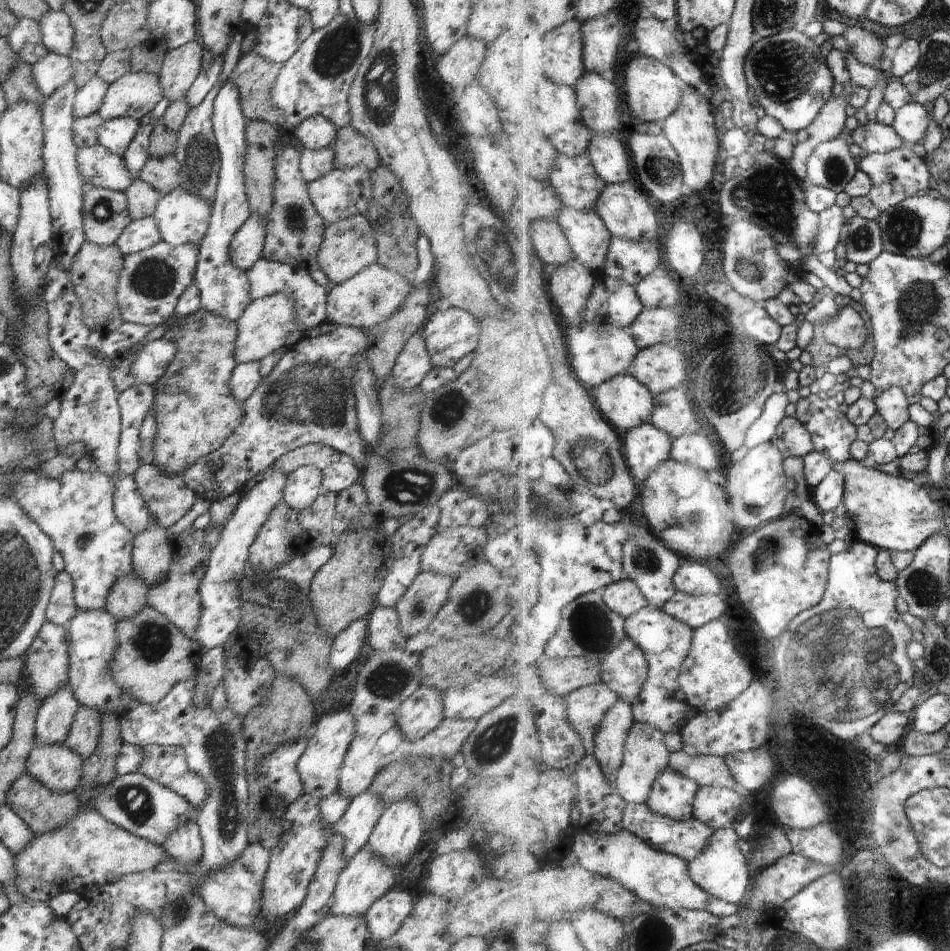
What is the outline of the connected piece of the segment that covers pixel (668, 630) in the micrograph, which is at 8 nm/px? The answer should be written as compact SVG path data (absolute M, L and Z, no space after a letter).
M648 605L638 615L627 618L627 630L630 639L635 640L648 657L650 662L650 676L644 685L644 690L634 704L635 717L644 724L651 724L660 728L666 734L678 734L691 721L692 710L688 696L680 684L680 675L683 674L684 663L691 654L695 642L695 629L683 620L672 616L663 608Z

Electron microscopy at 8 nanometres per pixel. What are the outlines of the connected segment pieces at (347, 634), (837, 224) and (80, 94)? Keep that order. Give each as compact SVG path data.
M360 618L348 625L333 639L330 647L329 662L334 670L346 670L359 655L360 648L367 638L368 622Z
M840 205L833 206L828 210L820 213L822 224L820 224L820 232L812 244L812 254L822 256L830 250L834 250L842 239L842 232L847 229L849 223L844 216L844 208Z
M98 75L94 76L94 78L89 78L86 84L76 93L73 104L75 118L98 114L108 87L109 84L104 82L104 80L100 80Z

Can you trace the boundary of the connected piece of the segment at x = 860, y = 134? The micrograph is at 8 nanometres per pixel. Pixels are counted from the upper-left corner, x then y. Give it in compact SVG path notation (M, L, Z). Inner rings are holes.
M869 121L852 132L853 141L870 153L888 153L902 149L907 142L902 138L895 126Z

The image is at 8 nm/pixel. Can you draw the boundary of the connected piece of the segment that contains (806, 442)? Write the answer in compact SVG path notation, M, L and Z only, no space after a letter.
M788 416L784 419L771 443L778 446L786 458L805 457L816 450L812 432L797 416Z

